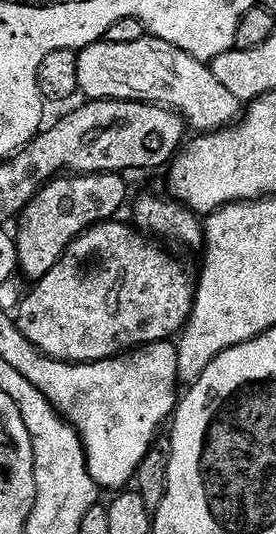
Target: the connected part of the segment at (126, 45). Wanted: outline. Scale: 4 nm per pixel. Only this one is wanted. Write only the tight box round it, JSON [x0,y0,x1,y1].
[78,34,240,134]

